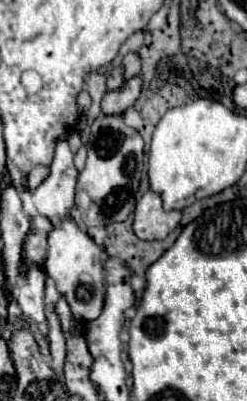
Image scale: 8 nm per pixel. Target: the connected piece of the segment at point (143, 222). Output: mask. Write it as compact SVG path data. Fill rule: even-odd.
M147 191L135 209L133 231L139 239L165 239L181 221L181 211L165 211L161 205L161 197L155 191Z

